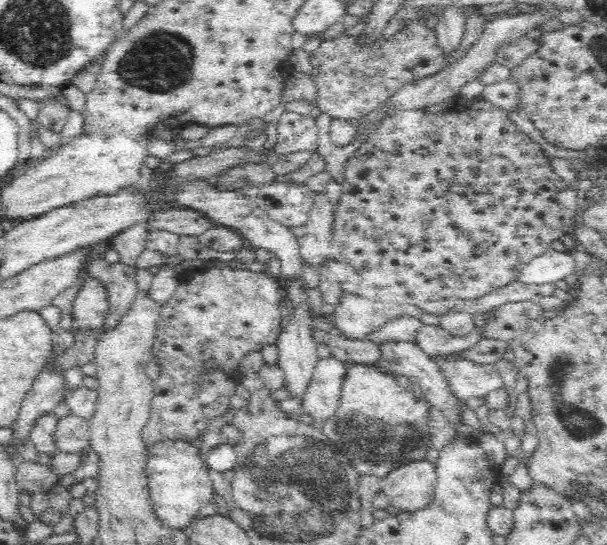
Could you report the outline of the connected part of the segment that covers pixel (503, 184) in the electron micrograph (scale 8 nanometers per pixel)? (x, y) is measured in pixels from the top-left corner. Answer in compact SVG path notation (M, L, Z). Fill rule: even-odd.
M460 94L460 110L452 112L426 112L426 110L406 110L397 112L386 119L379 129L350 156L347 160L342 193L337 204L328 268L340 282L342 290L364 296L372 301L383 301L386 304L409 303L416 305L420 301L436 301L446 298L480 299L487 294L502 288L520 274L524 264L544 254L550 244L562 236L573 235L573 220L580 218L578 192L576 186L568 185L552 169L550 158L535 142L520 130L510 118L509 113L492 105L490 101L466 100Z

